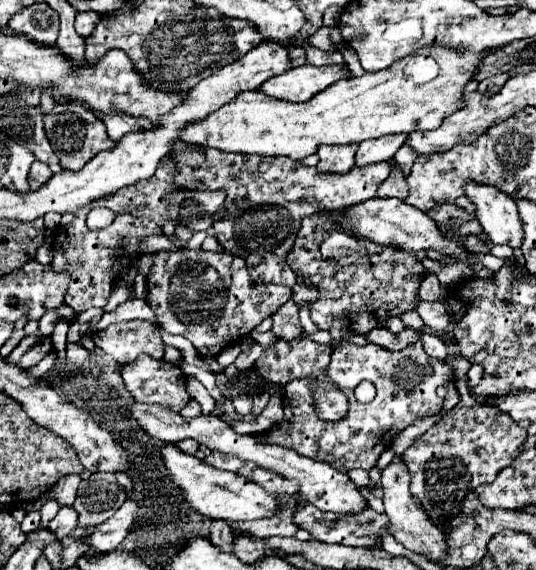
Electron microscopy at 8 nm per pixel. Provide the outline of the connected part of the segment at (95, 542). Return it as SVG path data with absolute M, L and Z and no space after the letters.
M126 500L122 508L114 514L114 518L108 518L106 522L102 522L102 526L90 530L90 538L86 538L86 542L90 542L90 546L100 552L114 550L114 546L118 546L126 538L136 518L138 518L136 502Z

